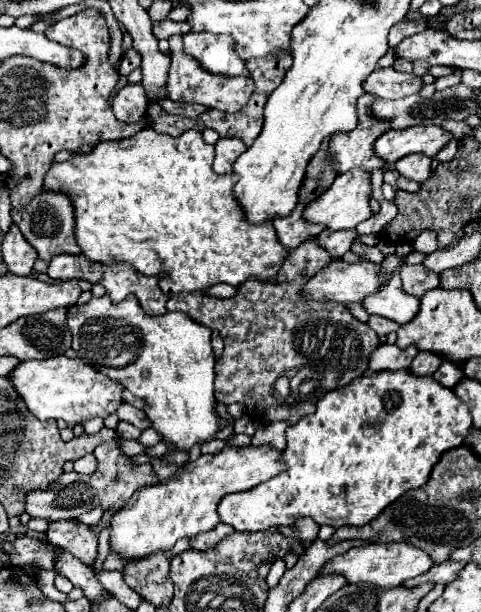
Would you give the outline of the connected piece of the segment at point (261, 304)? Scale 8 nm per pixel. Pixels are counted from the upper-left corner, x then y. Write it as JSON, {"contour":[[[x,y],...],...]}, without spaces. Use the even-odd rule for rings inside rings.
{"contour":[[[310,238],[306,242],[302,242],[294,252],[290,252],[292,256],[288,256],[280,268],[280,272],[276,274],[276,278],[272,280],[248,280],[244,284],[240,284],[240,288],[236,288],[236,296],[232,298],[214,298],[214,296],[206,296],[204,292],[180,292],[176,296],[170,296],[166,308],[174,310],[174,312],[186,312],[192,320],[196,320],[198,324],[206,324],[208,328],[214,328],[220,332],[222,340],[224,340],[224,352],[222,356],[216,360],[216,400],[220,400],[222,404],[234,404],[240,402],[246,406],[248,414],[252,416],[252,420],[258,422],[274,422],[274,420],[286,420],[286,422],[296,422],[300,416],[314,412],[314,402],[318,400],[318,396],[322,396],[328,390],[334,388],[342,388],[346,386],[350,380],[362,376],[368,370],[368,358],[370,352],[380,344],[376,332],[372,332],[372,328],[368,328],[368,324],[356,320],[346,308],[344,304],[336,304],[336,302],[328,302],[328,300],[320,300],[320,302],[306,302],[298,298],[298,290],[300,284],[304,280],[308,280],[310,276],[314,276],[320,268],[324,268],[326,264],[332,262],[332,258],[328,258],[328,252],[324,252],[324,248],[320,248],[316,244],[316,238]],[[314,366],[314,372],[318,372],[320,380],[318,380],[318,388],[312,392],[312,402],[306,396],[306,402],[300,404],[280,404],[274,402],[272,398],[272,388],[276,378],[284,376],[288,370],[300,370],[300,368],[310,368]]]}

